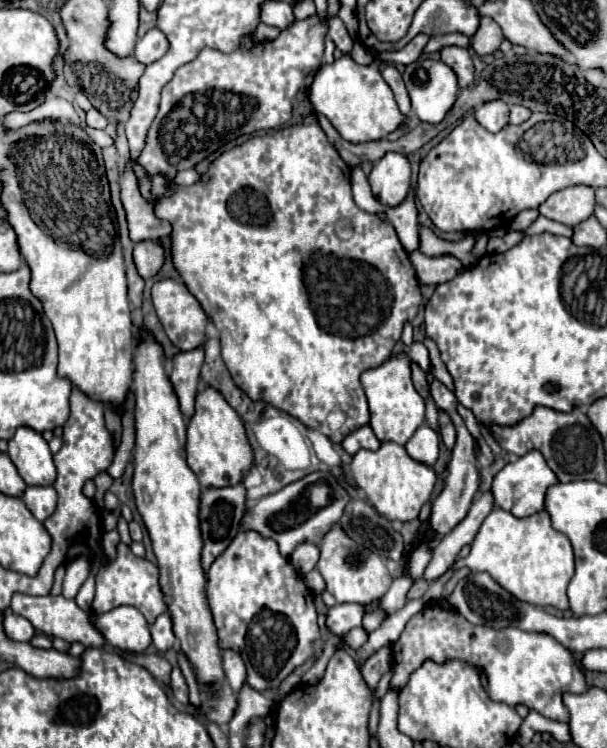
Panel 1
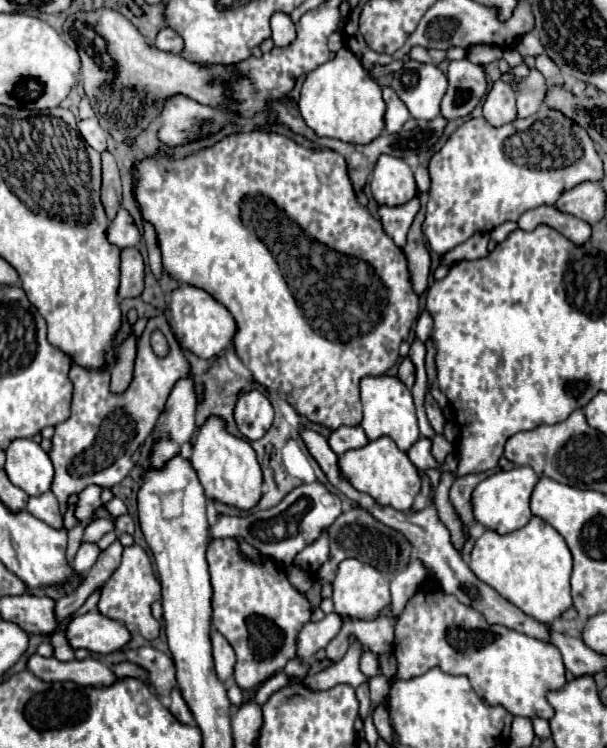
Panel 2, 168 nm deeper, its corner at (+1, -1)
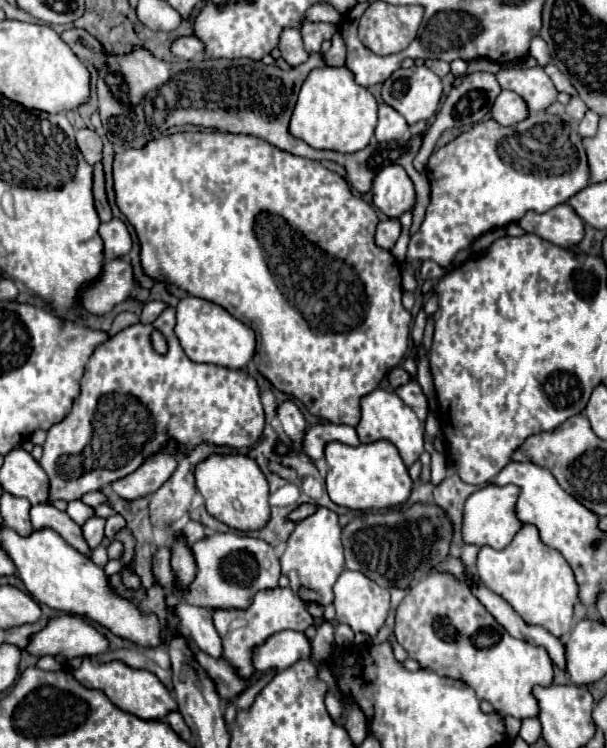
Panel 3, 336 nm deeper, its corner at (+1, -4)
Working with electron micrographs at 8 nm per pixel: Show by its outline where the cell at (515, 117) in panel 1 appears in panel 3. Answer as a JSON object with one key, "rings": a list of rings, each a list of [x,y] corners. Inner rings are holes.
{"rings":[[[542,67],[502,69],[496,77],[502,89],[518,93],[526,101],[530,113],[546,111],[556,101],[558,91]]]}

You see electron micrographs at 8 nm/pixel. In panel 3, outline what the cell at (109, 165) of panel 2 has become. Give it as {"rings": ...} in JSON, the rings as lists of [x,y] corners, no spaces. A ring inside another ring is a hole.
{"rings":[[[102,163],[94,165],[94,203],[96,203],[96,211],[98,211],[100,219],[110,221],[112,219],[112,209],[110,209],[108,197],[106,197],[106,181],[104,181]]]}

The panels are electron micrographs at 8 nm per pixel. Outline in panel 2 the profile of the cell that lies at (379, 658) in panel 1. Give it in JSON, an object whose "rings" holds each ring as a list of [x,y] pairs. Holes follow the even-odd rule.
{"rings":[[[362,684],[362,686],[358,686],[358,688],[356,688],[356,698],[358,698],[358,704],[360,704],[360,708],[358,708],[358,716],[364,720],[364,718],[368,716],[368,712],[370,712],[368,684]]]}

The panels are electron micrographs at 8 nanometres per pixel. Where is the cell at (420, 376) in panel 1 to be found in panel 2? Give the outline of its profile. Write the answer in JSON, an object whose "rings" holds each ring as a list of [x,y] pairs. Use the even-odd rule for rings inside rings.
{"rings":[[[404,358],[402,364],[398,366],[398,380],[406,384],[406,388],[412,388],[414,384],[414,364],[410,362],[410,358]]]}

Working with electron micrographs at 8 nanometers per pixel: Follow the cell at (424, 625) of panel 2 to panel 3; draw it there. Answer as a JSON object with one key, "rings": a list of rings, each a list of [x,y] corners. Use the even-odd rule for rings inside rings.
{"rings":[[[434,573],[414,583],[408,595],[400,601],[396,609],[394,633],[398,643],[406,649],[408,657],[418,661],[422,669],[468,683],[476,691],[476,697],[480,701],[484,699],[492,703],[492,707],[502,715],[510,715],[516,719],[538,717],[540,707],[532,689],[534,685],[548,687],[552,685],[552,679],[554,679],[554,665],[546,649],[510,637],[510,633],[486,611],[486,607],[474,597],[474,593],[468,587],[454,581],[452,575]]]}

